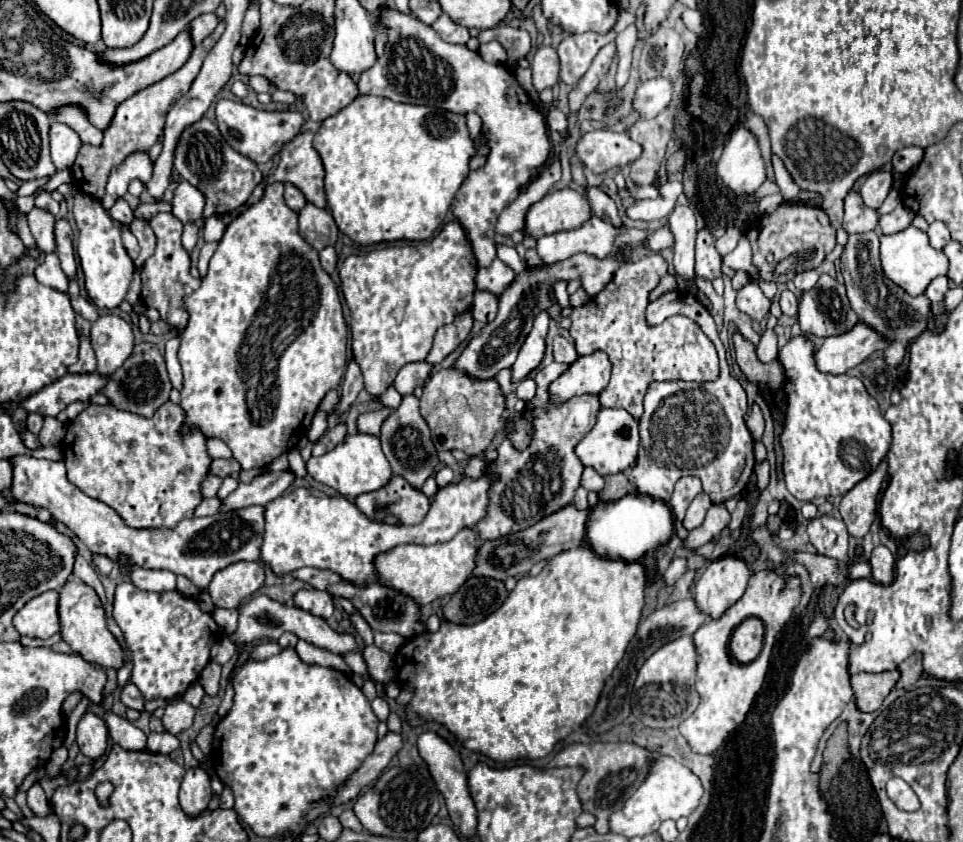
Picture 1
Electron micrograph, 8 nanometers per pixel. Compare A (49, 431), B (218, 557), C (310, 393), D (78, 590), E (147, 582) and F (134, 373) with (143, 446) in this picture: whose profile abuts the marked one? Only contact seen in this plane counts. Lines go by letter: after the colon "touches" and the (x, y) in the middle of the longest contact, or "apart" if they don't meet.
A: touches (64, 435)
B: touches (114, 508)
C: touches (182, 424)
D: apart
E: apart
F: touches (138, 413)

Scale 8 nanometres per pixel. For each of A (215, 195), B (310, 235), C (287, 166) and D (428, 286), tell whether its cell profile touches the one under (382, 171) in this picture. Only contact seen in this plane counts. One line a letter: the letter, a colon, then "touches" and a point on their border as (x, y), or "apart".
A: apart
B: touches (334, 219)
C: touches (317, 151)
D: touches (434, 234)

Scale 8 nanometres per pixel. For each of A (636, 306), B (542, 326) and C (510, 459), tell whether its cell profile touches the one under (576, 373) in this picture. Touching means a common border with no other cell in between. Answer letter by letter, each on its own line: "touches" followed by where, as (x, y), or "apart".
A: touches (610, 363)
B: apart
C: touches (569, 399)

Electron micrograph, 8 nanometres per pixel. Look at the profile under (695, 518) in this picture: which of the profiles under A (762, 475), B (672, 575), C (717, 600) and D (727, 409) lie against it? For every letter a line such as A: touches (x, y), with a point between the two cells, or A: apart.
A: apart
B: apart
C: apart
D: touches (708, 495)

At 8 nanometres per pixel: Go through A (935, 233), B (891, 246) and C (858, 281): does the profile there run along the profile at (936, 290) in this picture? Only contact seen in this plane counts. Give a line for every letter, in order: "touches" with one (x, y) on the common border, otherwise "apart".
A: apart
B: touches (932, 280)
C: touches (929, 306)

